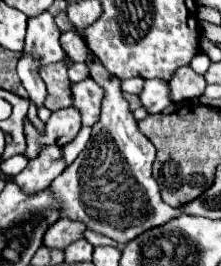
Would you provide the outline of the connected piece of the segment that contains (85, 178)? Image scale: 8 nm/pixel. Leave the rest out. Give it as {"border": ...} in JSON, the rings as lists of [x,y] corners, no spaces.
{"border":[[[88,53],[86,63],[90,67],[92,79],[106,91],[102,101],[102,115],[92,129],[92,137],[86,149],[70,167],[66,167],[62,175],[58,175],[56,181],[52,181],[50,189],[62,205],[62,217],[80,221],[88,229],[104,233],[116,243],[126,245],[146,229],[166,225],[166,221],[182,215],[182,211],[166,205],[160,197],[158,183],[152,177],[156,149],[138,131],[136,119],[132,117],[120,91],[120,79],[112,77],[92,53]]]}

